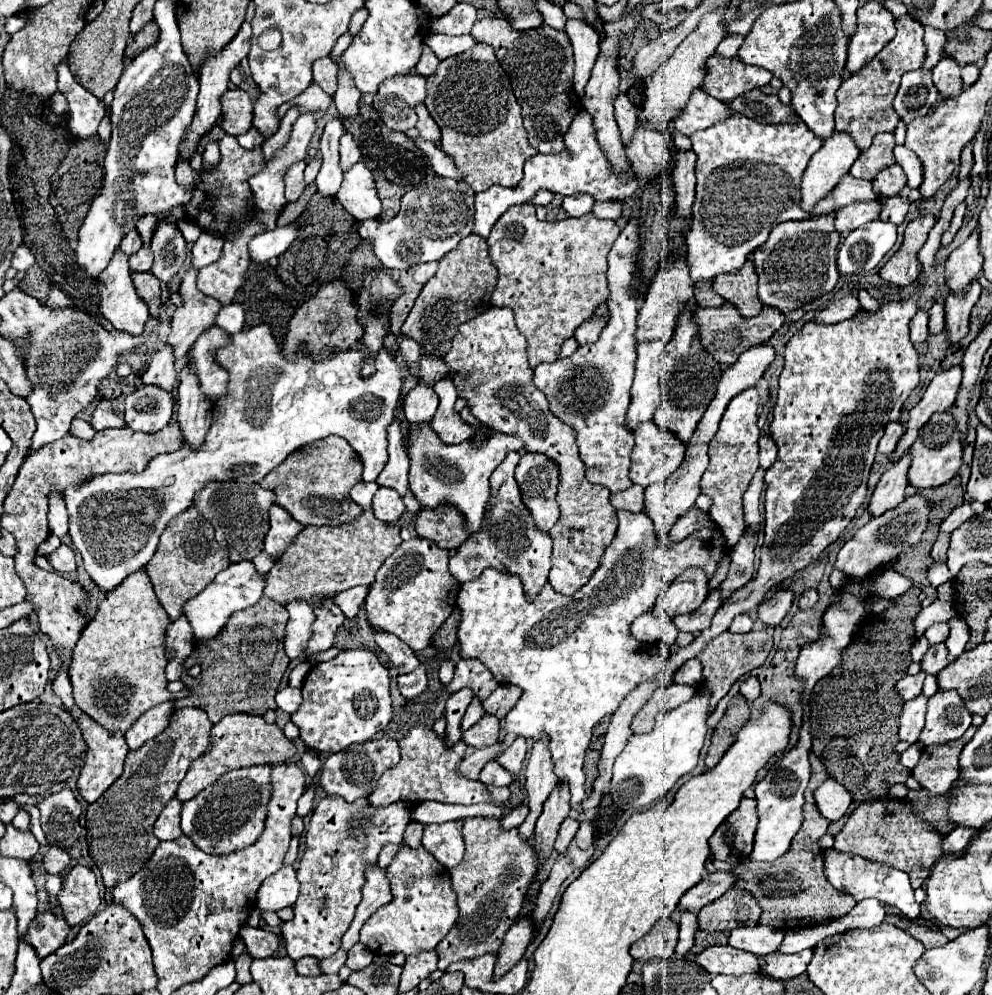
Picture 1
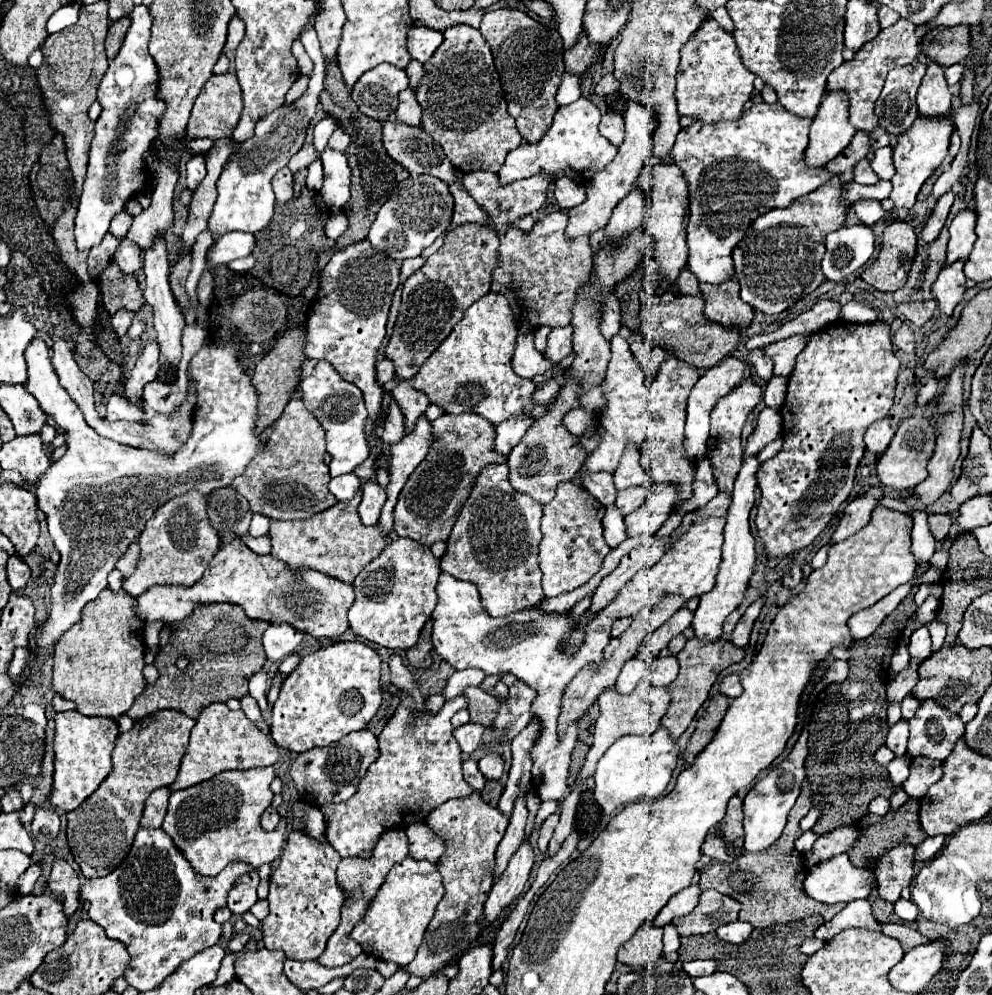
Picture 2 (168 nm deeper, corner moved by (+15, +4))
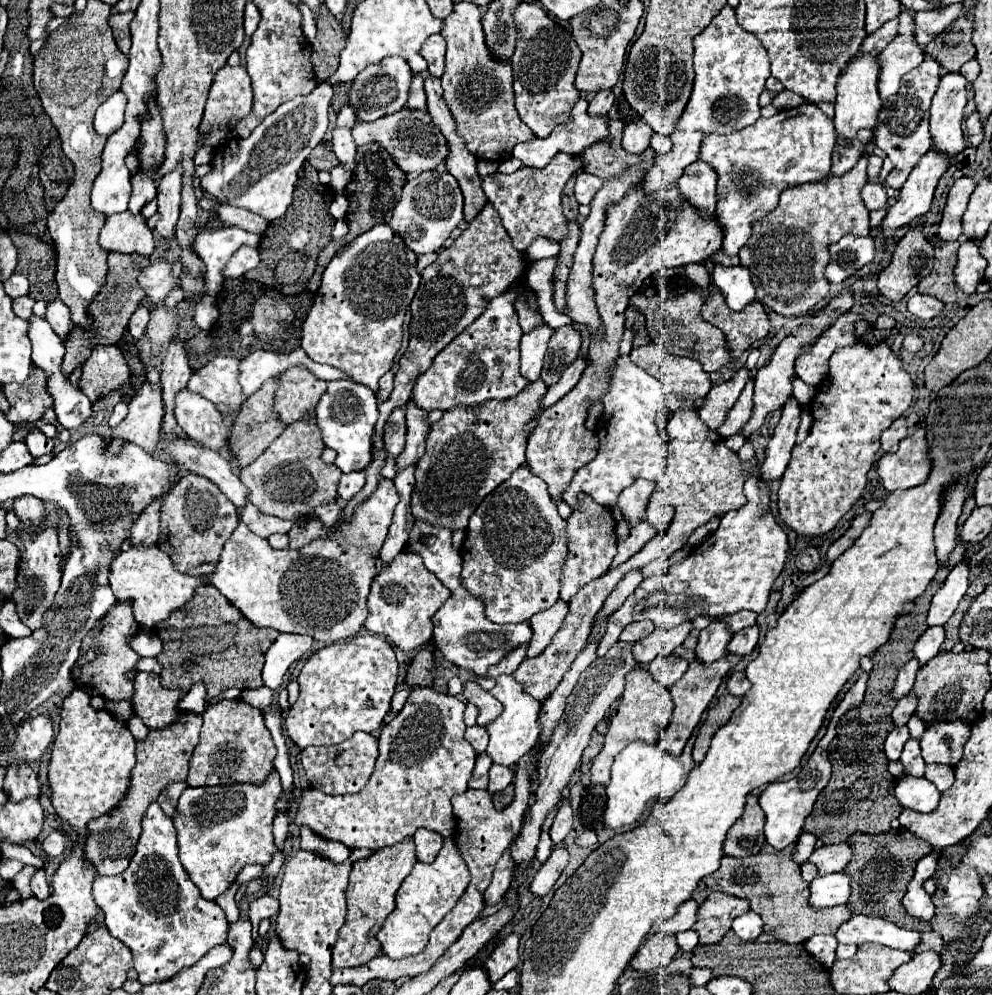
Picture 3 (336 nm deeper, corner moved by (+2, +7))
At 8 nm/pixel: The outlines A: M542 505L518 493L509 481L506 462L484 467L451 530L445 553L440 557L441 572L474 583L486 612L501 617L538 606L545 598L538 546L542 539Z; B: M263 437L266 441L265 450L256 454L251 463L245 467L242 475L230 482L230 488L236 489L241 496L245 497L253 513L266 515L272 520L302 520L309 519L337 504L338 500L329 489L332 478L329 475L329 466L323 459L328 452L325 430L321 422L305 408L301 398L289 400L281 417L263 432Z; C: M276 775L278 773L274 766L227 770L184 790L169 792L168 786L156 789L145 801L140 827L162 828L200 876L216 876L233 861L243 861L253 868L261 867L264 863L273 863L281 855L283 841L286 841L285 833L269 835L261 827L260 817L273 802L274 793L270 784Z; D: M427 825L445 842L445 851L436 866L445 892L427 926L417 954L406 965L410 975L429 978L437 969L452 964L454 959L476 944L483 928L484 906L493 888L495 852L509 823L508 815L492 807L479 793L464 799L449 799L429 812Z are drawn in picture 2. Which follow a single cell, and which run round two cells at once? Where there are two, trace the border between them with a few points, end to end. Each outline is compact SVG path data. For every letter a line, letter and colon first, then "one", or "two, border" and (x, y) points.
A: one
B: one
C: two, border (170, 792), (161, 823), (162, 827)
D: one

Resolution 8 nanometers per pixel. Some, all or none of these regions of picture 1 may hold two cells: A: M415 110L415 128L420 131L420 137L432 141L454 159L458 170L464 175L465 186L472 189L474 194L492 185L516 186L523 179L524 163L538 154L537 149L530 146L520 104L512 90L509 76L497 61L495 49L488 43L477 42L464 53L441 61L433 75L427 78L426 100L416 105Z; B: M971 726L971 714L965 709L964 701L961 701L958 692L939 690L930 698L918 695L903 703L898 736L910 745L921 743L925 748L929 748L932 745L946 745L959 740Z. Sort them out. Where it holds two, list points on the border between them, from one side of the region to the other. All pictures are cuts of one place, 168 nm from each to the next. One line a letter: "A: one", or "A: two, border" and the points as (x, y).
A: two, border (424, 103), (429, 115), (439, 129), (439, 145)
B: two, border (928, 698), (926, 701), (924, 723), (918, 738), (919, 742)

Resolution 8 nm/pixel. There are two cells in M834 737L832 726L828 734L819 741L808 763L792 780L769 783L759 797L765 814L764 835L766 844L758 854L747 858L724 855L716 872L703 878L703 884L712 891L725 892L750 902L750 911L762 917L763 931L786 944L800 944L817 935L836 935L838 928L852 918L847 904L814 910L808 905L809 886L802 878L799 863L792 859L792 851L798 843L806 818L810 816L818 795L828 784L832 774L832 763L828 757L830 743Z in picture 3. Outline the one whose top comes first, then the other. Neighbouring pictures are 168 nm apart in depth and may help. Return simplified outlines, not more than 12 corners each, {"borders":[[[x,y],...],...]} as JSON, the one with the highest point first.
{"borders":[[[832,726],[792,780],[759,797],[766,844],[798,843],[828,784]],[[795,845],[724,855],[703,878],[750,902],[786,944],[836,935],[847,904],[814,910]]]}

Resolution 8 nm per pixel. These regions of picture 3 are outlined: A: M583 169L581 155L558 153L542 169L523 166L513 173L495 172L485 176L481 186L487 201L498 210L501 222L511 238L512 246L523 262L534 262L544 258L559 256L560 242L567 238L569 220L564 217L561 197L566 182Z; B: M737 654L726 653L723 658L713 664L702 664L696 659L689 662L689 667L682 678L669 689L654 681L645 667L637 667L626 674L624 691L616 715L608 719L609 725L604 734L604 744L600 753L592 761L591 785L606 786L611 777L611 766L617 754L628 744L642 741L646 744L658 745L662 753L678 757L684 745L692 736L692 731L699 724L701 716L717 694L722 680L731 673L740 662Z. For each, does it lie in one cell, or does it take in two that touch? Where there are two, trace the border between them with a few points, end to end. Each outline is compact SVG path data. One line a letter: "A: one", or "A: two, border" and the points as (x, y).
A: two, border (558, 243), (543, 237), (536, 238), (526, 251), (530, 261)
B: two, border (669, 689), (674, 707), (669, 721), (659, 735), (657, 744)

